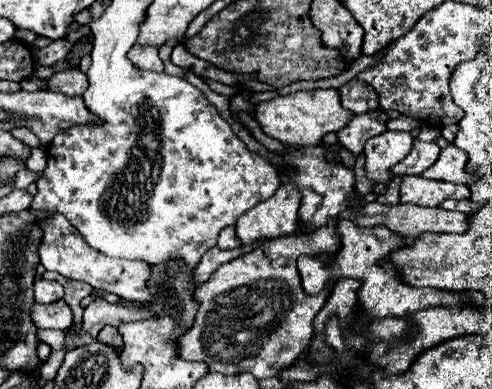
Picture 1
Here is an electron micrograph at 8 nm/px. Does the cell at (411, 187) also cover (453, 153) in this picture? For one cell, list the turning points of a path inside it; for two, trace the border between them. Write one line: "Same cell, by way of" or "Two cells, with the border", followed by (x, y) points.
Two cells, with the border (420, 175), (422, 178), (427, 178), (428, 180), (451, 182), (454, 184), (463, 184), (464, 186), (469, 187)

